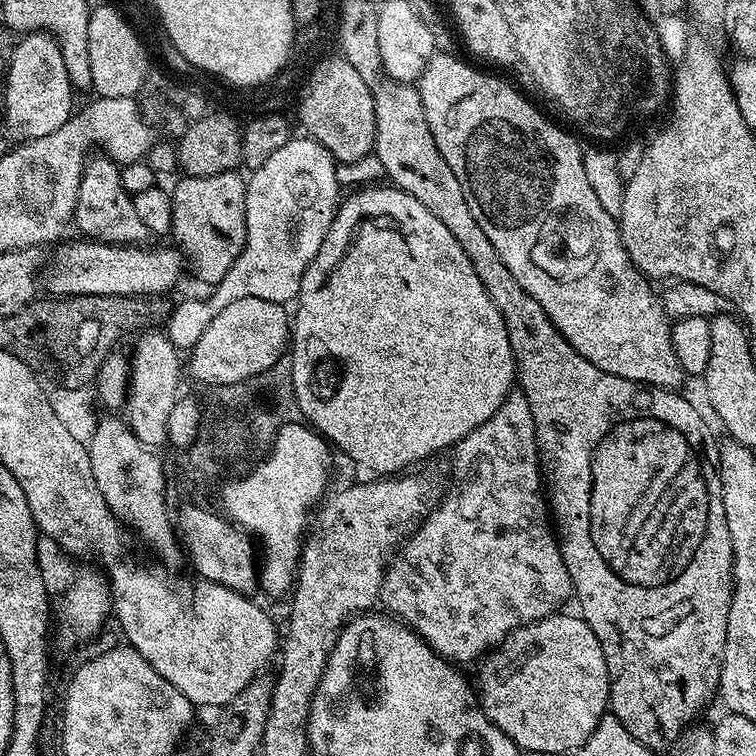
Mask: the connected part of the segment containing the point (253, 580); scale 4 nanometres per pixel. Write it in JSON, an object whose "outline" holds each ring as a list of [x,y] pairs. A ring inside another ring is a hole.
{"outline":[[[192,502],[175,511],[174,524],[186,556],[203,580],[214,581],[228,589],[251,595],[259,583],[258,550],[251,537],[221,513],[210,512]]]}

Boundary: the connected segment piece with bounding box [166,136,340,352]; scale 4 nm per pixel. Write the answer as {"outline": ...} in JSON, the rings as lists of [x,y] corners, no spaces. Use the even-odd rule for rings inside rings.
{"outline":[[[294,136],[285,146],[270,154],[262,166],[253,169],[246,183],[245,220],[247,222],[246,245],[237,256],[224,278],[204,298],[184,300],[171,309],[166,322],[166,334],[177,351],[188,352],[205,333],[206,327],[238,298],[262,298],[275,304],[288,304],[299,297],[302,278],[314,255],[318,254],[326,234],[333,224],[340,201],[340,185],[337,180],[337,163],[321,143],[309,136]]]}

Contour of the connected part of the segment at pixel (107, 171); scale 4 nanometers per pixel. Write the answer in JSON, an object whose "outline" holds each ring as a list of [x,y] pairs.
{"outline":[[[96,154],[84,165],[84,173],[78,186],[78,221],[81,237],[101,244],[126,244],[140,246],[149,239],[146,226],[134,210],[134,202],[122,186],[121,165],[103,154]]]}

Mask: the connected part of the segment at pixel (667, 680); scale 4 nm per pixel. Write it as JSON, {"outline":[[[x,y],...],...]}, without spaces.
{"outline":[[[412,90],[408,96],[408,116],[384,116],[384,114],[376,117],[376,147],[374,155],[382,162],[384,167],[384,175],[395,187],[403,190],[406,194],[410,194],[414,198],[418,198],[418,202],[422,202],[422,206],[426,206],[426,210],[430,210],[430,214],[434,214],[438,218],[438,222],[442,222],[442,226],[446,226],[446,230],[450,230],[450,234],[454,234],[454,239],[458,241],[458,246],[462,246],[462,250],[466,250],[466,258],[470,258],[470,262],[474,266],[474,274],[478,274],[478,278],[482,282],[482,286],[486,286],[486,294],[490,294],[490,302],[494,302],[494,306],[498,306],[498,314],[502,314],[502,318],[506,322],[506,330],[510,338],[510,350],[513,358],[516,359],[516,374],[518,377],[519,387],[522,389],[525,398],[530,402],[530,414],[534,418],[534,426],[536,427],[536,449],[540,452],[540,467],[542,469],[542,480],[546,485],[546,496],[550,501],[550,516],[558,525],[558,543],[560,545],[560,553],[566,562],[566,570],[572,579],[572,591],[574,593],[574,600],[580,603],[578,608],[579,615],[583,616],[585,622],[590,626],[590,630],[594,630],[594,634],[600,639],[602,646],[602,654],[606,654],[606,666],[608,667],[608,675],[610,677],[610,694],[608,695],[608,703],[610,705],[611,715],[618,718],[618,722],[622,722],[622,726],[626,726],[626,730],[630,730],[630,734],[634,734],[634,738],[638,738],[638,742],[642,742],[647,748],[659,750],[660,747],[671,745],[680,737],[681,732],[689,727],[697,719],[696,716],[708,703],[718,696],[718,689],[720,686],[720,675],[724,669],[724,651],[726,650],[726,626],[728,625],[728,615],[730,614],[730,602],[732,601],[732,539],[730,538],[730,530],[726,526],[726,510],[722,502],[722,482],[720,481],[720,448],[716,440],[712,437],[712,432],[708,429],[708,424],[704,421],[704,416],[687,400],[684,396],[679,396],[681,393],[676,390],[669,390],[667,388],[654,388],[646,384],[636,384],[632,380],[626,378],[618,378],[614,374],[606,374],[602,370],[598,370],[598,366],[594,366],[594,362],[586,362],[586,358],[582,358],[582,354],[578,354],[578,350],[574,350],[574,346],[570,346],[570,342],[566,342],[566,338],[562,338],[562,334],[554,326],[554,322],[550,322],[550,318],[546,314],[546,310],[542,310],[542,306],[538,306],[538,302],[534,302],[534,298],[530,298],[530,294],[526,294],[526,290],[522,290],[522,286],[518,286],[518,282],[514,282],[514,274],[510,274],[510,270],[506,270],[506,266],[502,266],[502,258],[498,258],[498,250],[494,250],[494,246],[490,246],[490,238],[486,238],[486,234],[482,234],[482,226],[478,226],[478,222],[474,222],[474,214],[470,214],[470,206],[466,206],[466,192],[462,190],[462,186],[458,182],[458,178],[454,178],[454,170],[450,170],[450,166],[446,166],[446,158],[442,158],[442,154],[438,154],[438,146],[434,146],[434,134],[430,134],[430,126],[426,122],[426,110],[422,106],[422,98],[419,91]]]}

